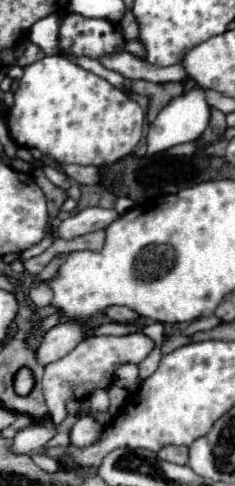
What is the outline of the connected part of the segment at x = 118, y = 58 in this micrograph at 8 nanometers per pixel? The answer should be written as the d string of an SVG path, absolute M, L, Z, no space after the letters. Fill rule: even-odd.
M113 53L113 57L99 57L99 63L111 71L121 73L127 79L145 79L145 81L155 81L155 83L165 83L165 81L187 81L187 73L183 65L171 65L171 67L153 67L139 57L131 53Z

